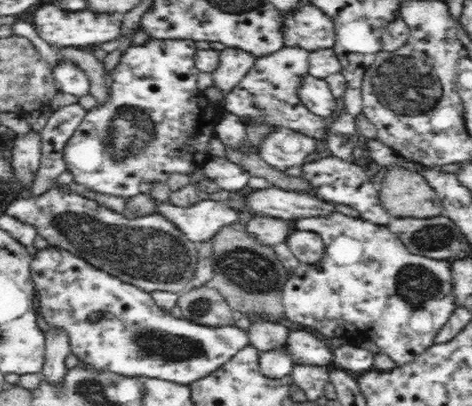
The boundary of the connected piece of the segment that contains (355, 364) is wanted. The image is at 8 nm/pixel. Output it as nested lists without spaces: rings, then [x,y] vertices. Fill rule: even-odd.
[[[351,342],[347,345],[339,346],[332,352],[334,357],[332,366],[341,370],[356,376],[375,370],[376,354],[361,348],[357,343]]]

